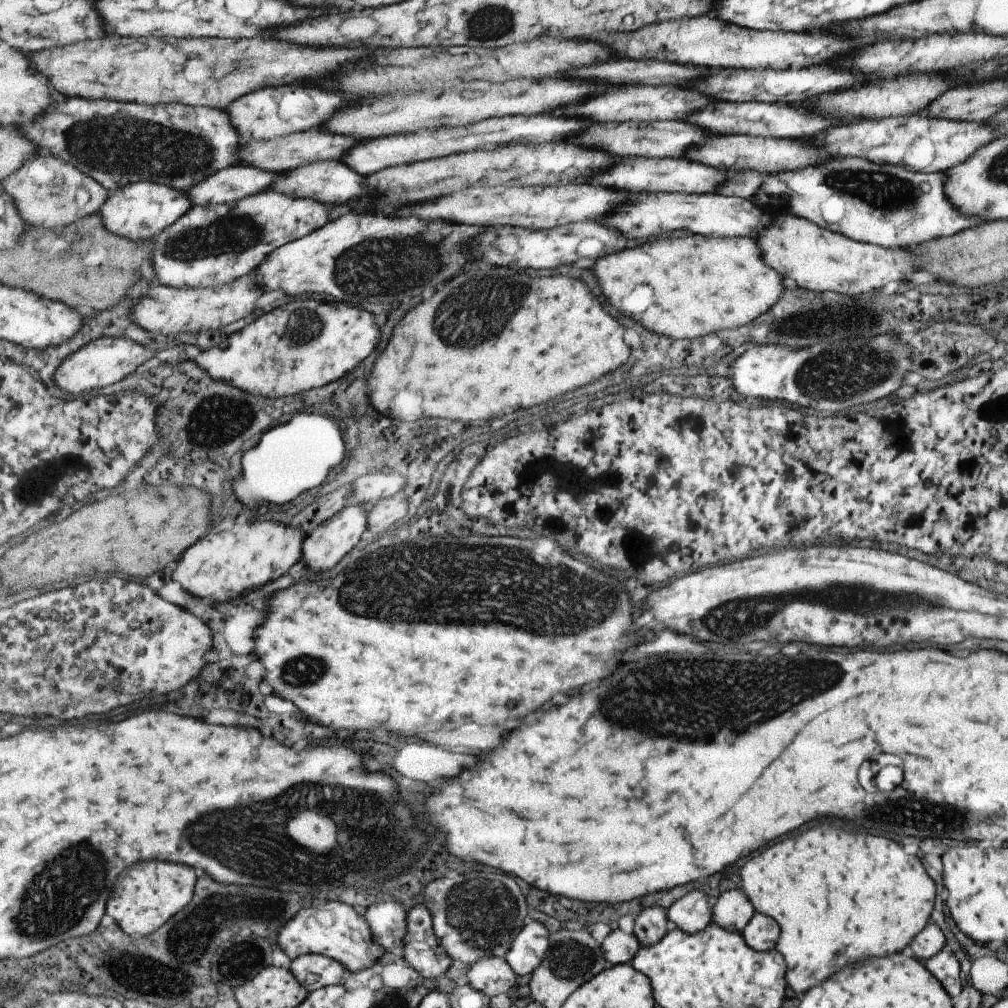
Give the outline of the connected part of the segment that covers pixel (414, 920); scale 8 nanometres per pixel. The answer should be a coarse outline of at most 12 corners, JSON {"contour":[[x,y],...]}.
{"contour":[[425,904],[408,912],[399,961],[423,978],[444,976],[453,959]]}

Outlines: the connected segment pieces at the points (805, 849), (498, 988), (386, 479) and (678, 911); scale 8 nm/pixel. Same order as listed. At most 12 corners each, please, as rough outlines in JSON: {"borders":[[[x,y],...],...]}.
{"borders":[[[829,822],[751,856],[803,994],[901,952],[936,888],[883,836]],[[503,957],[472,965],[469,984],[493,998],[518,974]],[[385,472],[352,482],[354,504],[371,509],[401,492],[405,478]],[[689,892],[668,908],[672,927],[690,935],[710,923],[705,894]]]}

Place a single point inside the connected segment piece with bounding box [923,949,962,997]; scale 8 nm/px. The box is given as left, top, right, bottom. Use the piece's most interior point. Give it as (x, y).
(943, 966)

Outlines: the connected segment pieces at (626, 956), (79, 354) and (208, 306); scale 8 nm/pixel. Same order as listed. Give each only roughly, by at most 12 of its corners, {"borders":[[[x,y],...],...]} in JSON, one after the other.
{"borders":[[[615,927],[601,945],[613,966],[631,963],[642,946]],[[98,338],[54,376],[75,395],[115,384],[137,370],[137,343]],[[150,284],[130,321],[167,336],[225,328],[265,292]]]}

